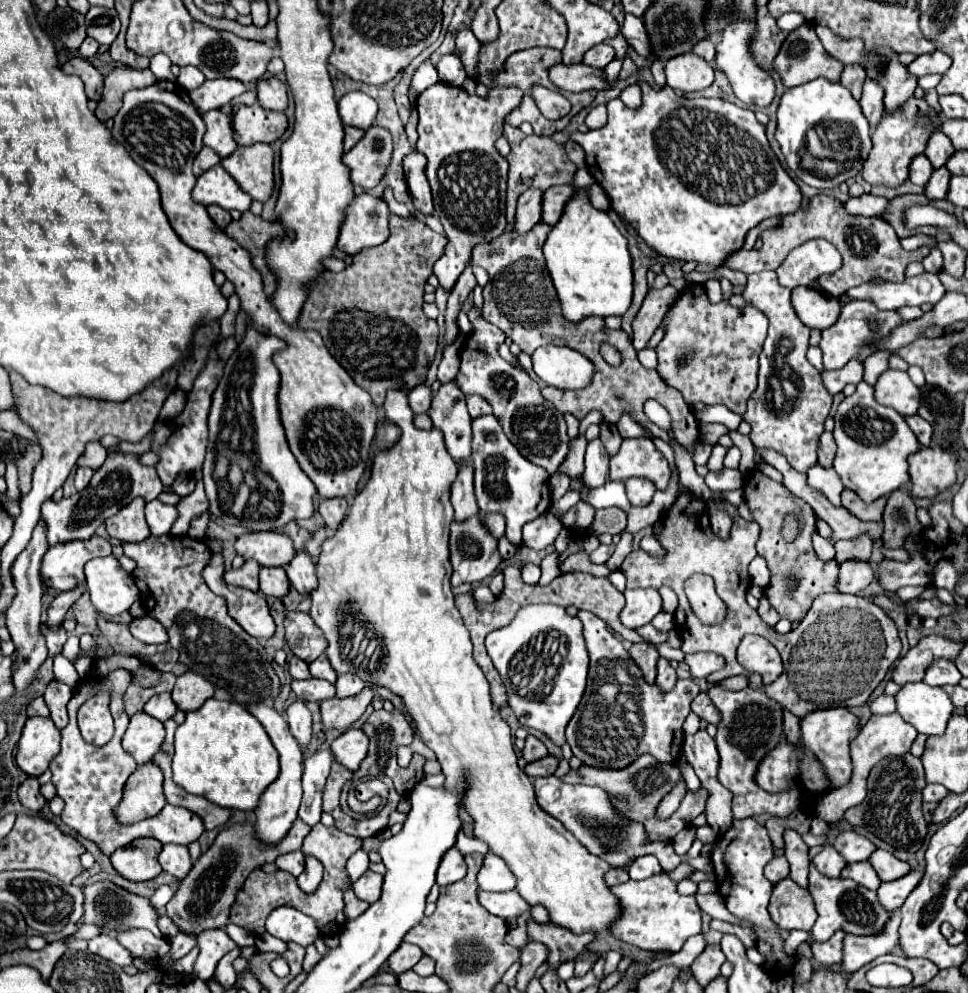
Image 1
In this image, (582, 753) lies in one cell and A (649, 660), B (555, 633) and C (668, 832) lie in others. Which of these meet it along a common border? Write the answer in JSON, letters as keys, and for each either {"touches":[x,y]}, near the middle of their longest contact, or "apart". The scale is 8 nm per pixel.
{"A":{"touches":[639,668]},"B":{"touches":[586,676]},"C":{"touches":[630,764]}}

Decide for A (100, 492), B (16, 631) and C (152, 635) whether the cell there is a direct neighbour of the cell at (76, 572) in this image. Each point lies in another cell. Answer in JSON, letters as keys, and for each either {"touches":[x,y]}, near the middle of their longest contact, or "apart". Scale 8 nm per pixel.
{"A":{"touches":[73,539]},"B":{"touches":[39,567]},"C":"apart"}

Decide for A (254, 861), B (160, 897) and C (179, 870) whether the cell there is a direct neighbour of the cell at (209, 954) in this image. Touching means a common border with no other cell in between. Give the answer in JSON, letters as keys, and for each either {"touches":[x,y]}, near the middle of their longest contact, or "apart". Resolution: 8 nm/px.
{"A":{"touches":[209,929]},"B":"apart","C":"apart"}

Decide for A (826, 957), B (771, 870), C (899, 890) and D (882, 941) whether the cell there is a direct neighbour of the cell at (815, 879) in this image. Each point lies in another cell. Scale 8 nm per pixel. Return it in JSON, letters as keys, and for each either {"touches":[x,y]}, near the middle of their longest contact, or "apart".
{"A":{"touches":[830,937]},"B":"apart","C":{"touches":[881,903]},"D":{"touches":[872,935]}}

